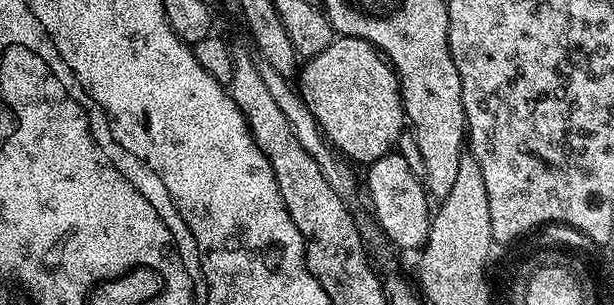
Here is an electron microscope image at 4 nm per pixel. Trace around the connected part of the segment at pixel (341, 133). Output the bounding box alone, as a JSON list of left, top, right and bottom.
[300,38,407,165]

